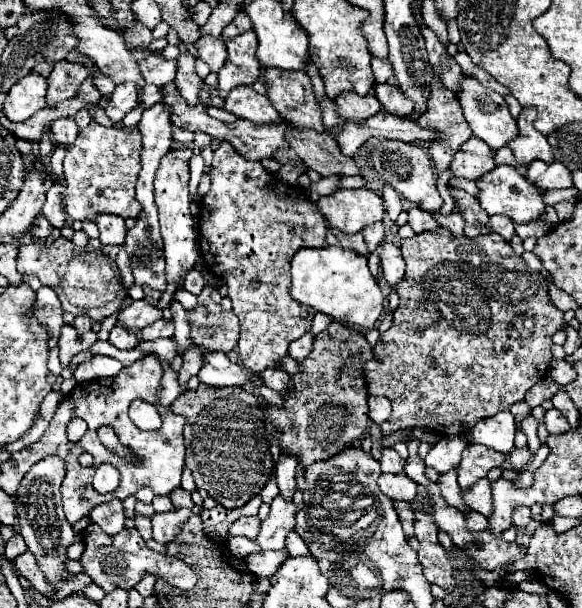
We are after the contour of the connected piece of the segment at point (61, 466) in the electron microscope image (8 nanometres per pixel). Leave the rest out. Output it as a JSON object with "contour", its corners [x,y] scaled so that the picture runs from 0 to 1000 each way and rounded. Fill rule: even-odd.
{"contour":[[[100,748],[76,752],[62,765],[55,765],[55,771],[45,778],[27,817],[31,873],[41,883],[48,906],[62,916],[62,926],[76,942],[76,952],[93,965],[93,972],[103,972],[107,959],[124,949],[124,942],[110,929],[110,923],[117,919],[113,906],[127,893],[127,877],[110,850],[107,821],[103,821],[103,794],[110,781],[113,781],[110,755],[103,755]]]}

